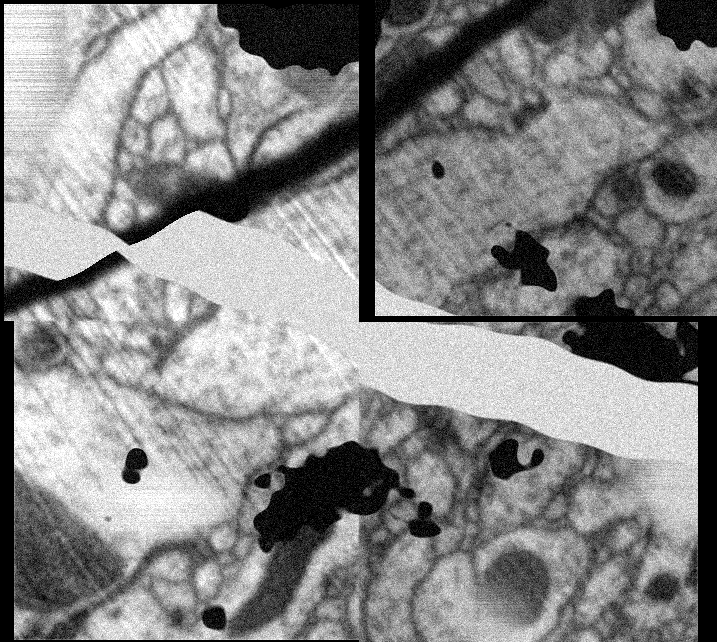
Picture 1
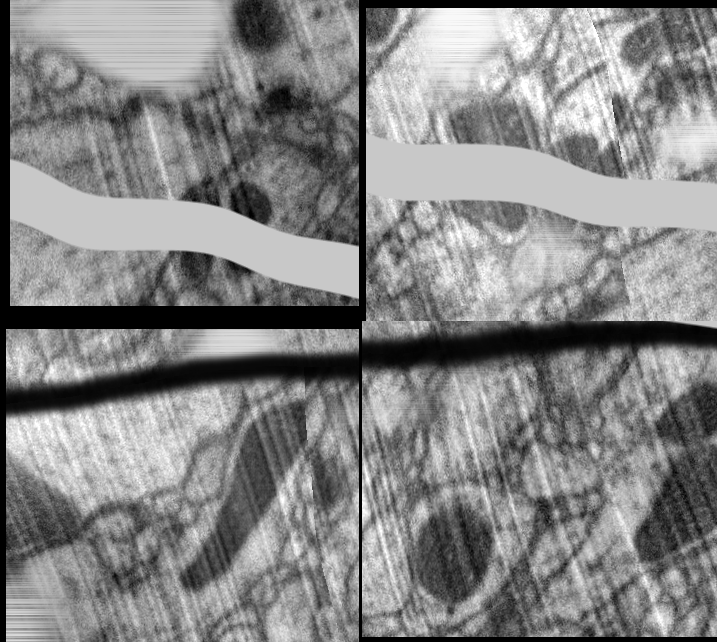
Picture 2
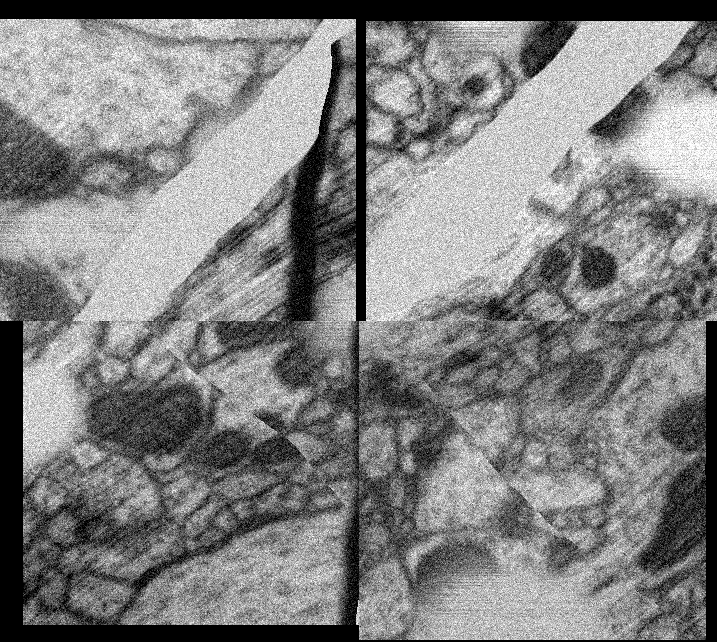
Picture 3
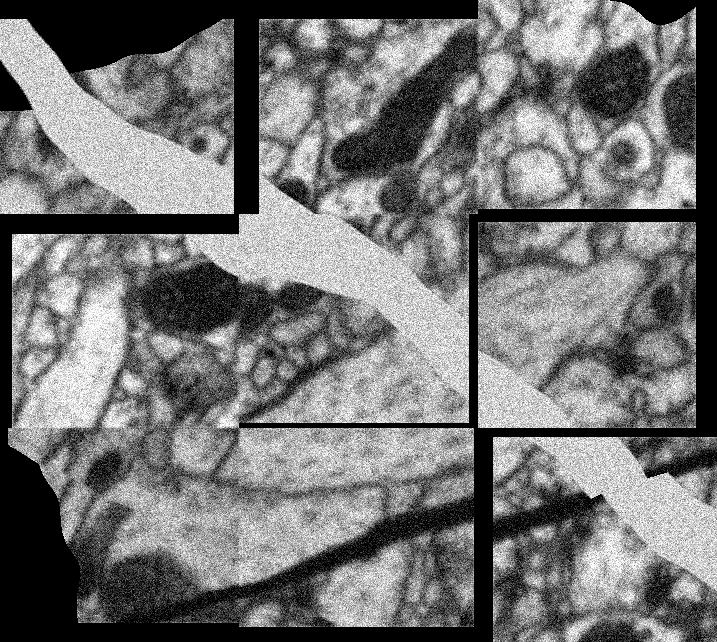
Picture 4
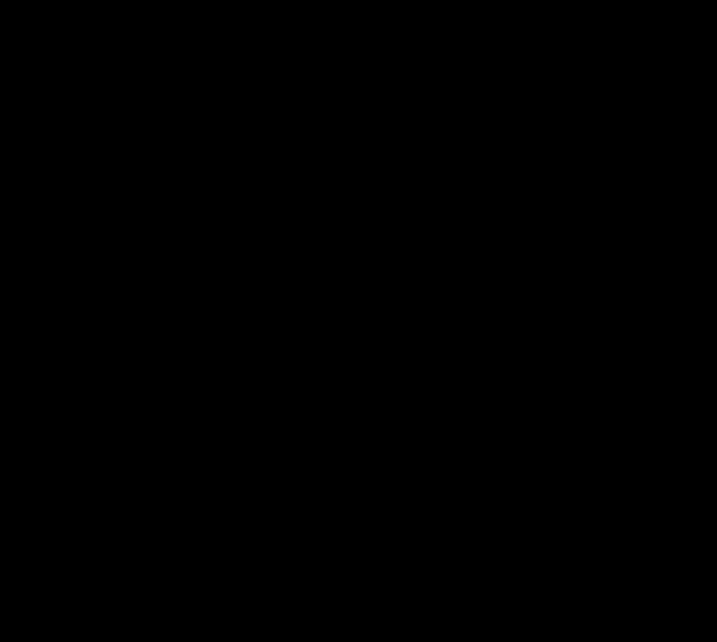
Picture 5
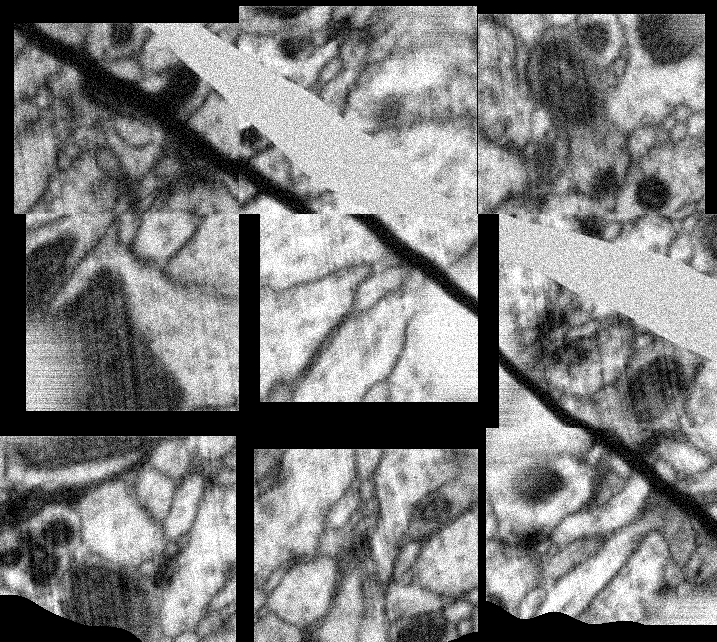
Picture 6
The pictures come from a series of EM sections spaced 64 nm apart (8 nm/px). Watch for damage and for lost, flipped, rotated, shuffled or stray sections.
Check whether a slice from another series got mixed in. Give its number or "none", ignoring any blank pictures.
none

